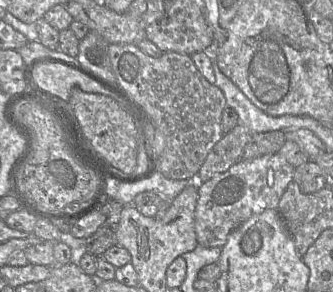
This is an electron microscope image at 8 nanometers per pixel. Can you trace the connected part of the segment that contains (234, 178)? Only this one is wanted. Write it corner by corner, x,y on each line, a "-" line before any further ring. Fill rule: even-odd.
275,153
272,155
264,155
261,157
256,157
256,158
252,158
248,160
241,160
240,162
230,167
227,171
221,174
218,174
214,176
213,178
209,179
208,181
204,182
203,184
201,184
198,189
198,200
197,200
197,205
195,209
195,232
196,232
198,243
204,247
221,247
222,248
225,245
229,234
233,230
241,226
244,222
249,220
252,216
256,214
260,214
267,209
277,209
280,198
284,194
289,183
292,182
294,179
294,171
295,171
295,168
291,166
280,153

